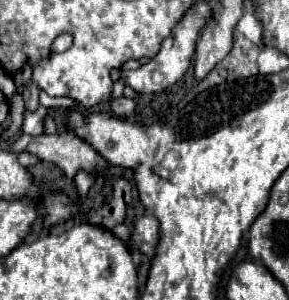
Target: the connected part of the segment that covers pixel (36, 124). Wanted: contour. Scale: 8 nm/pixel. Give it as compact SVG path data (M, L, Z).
M37 107L35 111L23 111L23 133L39 135L43 133L43 117L51 113L45 107Z

